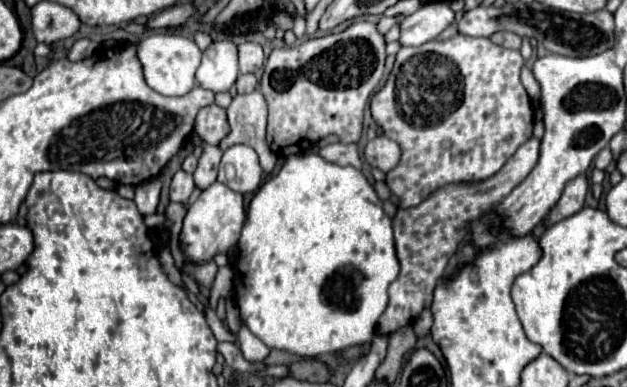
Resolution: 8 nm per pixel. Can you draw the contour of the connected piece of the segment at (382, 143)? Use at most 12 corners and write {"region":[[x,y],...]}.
{"region":[[380,135],[364,149],[372,167],[388,173],[398,165],[402,149]]}

